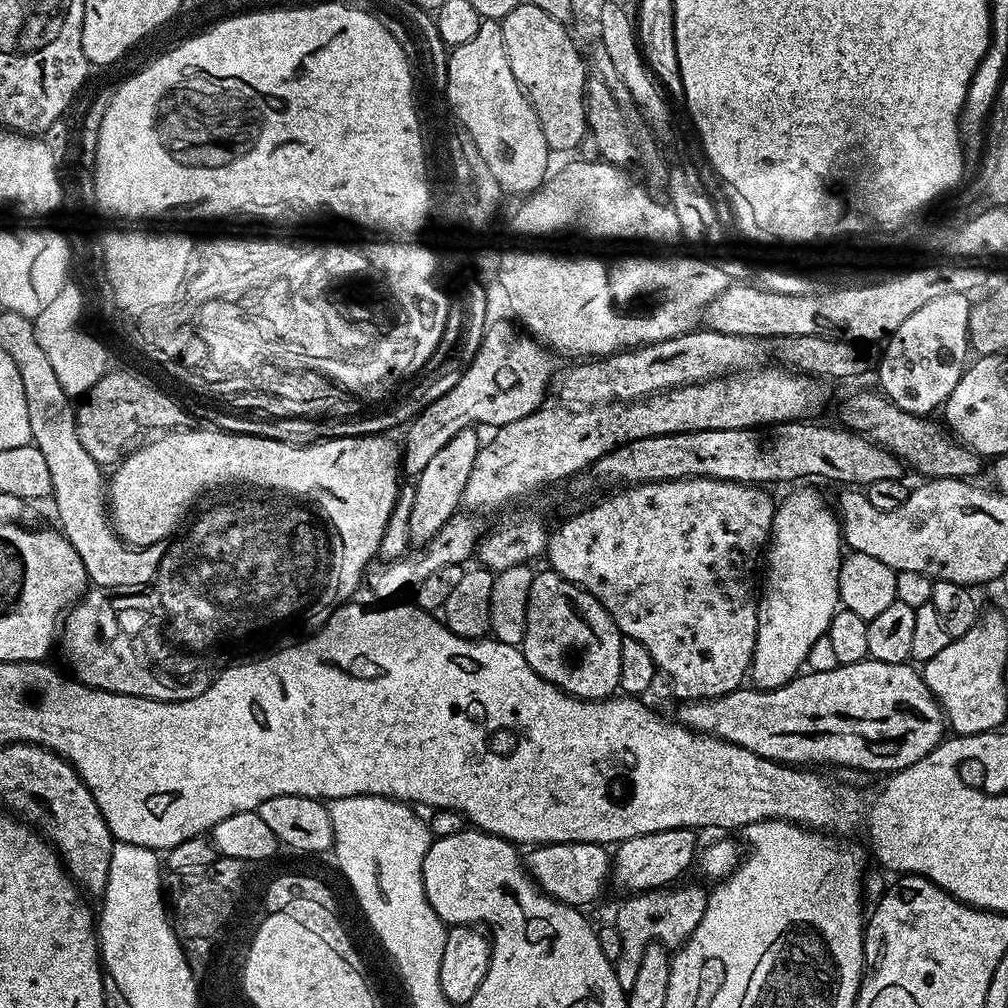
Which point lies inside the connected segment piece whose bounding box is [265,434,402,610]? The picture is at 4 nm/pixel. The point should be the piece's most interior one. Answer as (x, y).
(352, 479)

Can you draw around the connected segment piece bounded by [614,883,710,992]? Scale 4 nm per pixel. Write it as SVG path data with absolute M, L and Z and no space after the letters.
M683 884L657 888L654 894L640 894L625 899L628 901L621 906L620 917L616 920L621 932L620 953L614 956L614 967L618 986L622 986L624 992L634 986L646 946L657 943L669 950L676 950L692 937L694 930L698 930L698 922L702 922L702 914L706 914L710 892L700 884Z

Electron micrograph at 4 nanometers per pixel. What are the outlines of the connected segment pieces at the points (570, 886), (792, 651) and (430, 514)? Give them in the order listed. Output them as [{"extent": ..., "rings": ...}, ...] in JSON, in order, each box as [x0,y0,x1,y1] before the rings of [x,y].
[{"extent":[523,842,614,909],"rings":[[[562,842],[561,844],[538,844],[531,849],[529,856],[523,857],[524,867],[527,868],[532,881],[537,888],[547,896],[553,896],[572,908],[583,909],[584,904],[592,904],[604,892],[604,887],[609,887],[610,873],[614,863],[609,849],[602,844],[594,842]]]},{"extent":[750,488,842,690],"rings":[[[800,488],[776,505],[772,519],[772,534],[766,545],[766,568],[768,577],[763,577],[758,592],[758,630],[754,642],[750,680],[761,690],[781,688],[796,679],[807,665],[808,655],[814,642],[826,635],[833,614],[841,607],[838,576],[842,559],[842,525],[837,513],[824,501],[820,492],[812,488]]]},{"extent":[409,427,482,546],"rings":[[[475,427],[464,428],[430,462],[426,462],[426,470],[422,470],[420,475],[414,480],[414,504],[411,507],[409,520],[409,538],[416,546],[423,546],[446,526],[446,522],[461,507],[466,490],[466,478],[470,478],[470,470],[474,470],[476,455],[480,453],[482,440],[476,437]]]}]

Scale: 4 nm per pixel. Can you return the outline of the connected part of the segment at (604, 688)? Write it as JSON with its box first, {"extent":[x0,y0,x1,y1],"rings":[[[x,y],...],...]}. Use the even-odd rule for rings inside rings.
{"extent":[522,570,622,700],"rings":[[[551,570],[537,571],[532,577],[530,602],[526,610],[526,634],[522,651],[526,662],[543,680],[562,689],[578,700],[607,700],[619,689],[618,665],[622,659],[620,632],[610,614],[598,603],[585,588],[563,580]]]}

